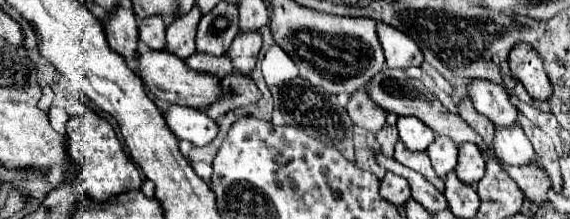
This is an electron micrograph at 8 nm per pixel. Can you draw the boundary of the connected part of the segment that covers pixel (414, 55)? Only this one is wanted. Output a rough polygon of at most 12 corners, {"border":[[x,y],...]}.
{"border":[[377,24],[389,68],[423,64],[419,46],[403,32]]}

